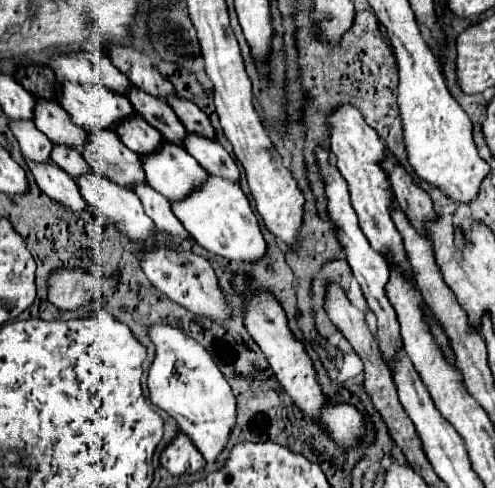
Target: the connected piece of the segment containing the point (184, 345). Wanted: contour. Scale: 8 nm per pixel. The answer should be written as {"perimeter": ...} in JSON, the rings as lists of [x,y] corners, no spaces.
{"perimeter":[[[154,325],[148,335],[156,347],[156,357],[148,375],[150,399],[176,419],[180,431],[190,437],[206,463],[214,463],[224,451],[236,425],[236,397],[224,375],[216,367],[212,355],[180,329],[170,325]]]}

